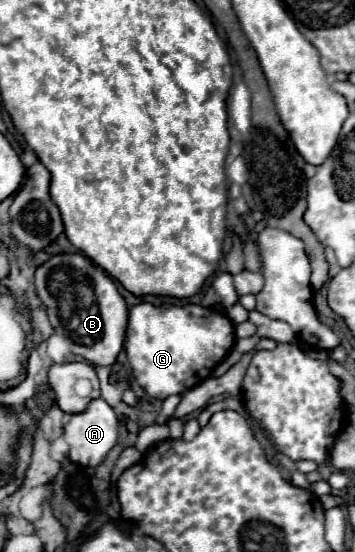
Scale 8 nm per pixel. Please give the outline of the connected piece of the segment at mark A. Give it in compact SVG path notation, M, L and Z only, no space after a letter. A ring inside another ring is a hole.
M101 398L93 400L89 404L87 412L67 416L63 438L69 444L69 460L79 466L99 466L105 460L107 452L115 446L117 430L119 430L119 420L117 420L113 408Z

